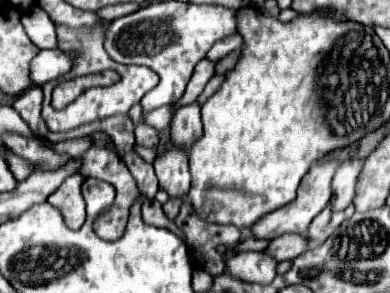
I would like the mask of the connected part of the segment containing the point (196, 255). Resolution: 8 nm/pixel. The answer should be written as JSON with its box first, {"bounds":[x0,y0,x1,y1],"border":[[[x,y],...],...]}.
{"bounds":[175,202,241,276],"border":[[[183,202],[181,212],[175,218],[175,226],[185,232],[189,260],[195,268],[205,270],[211,276],[225,272],[225,258],[219,254],[217,246],[237,246],[241,236],[239,228],[209,224],[197,218],[189,202]]]}

